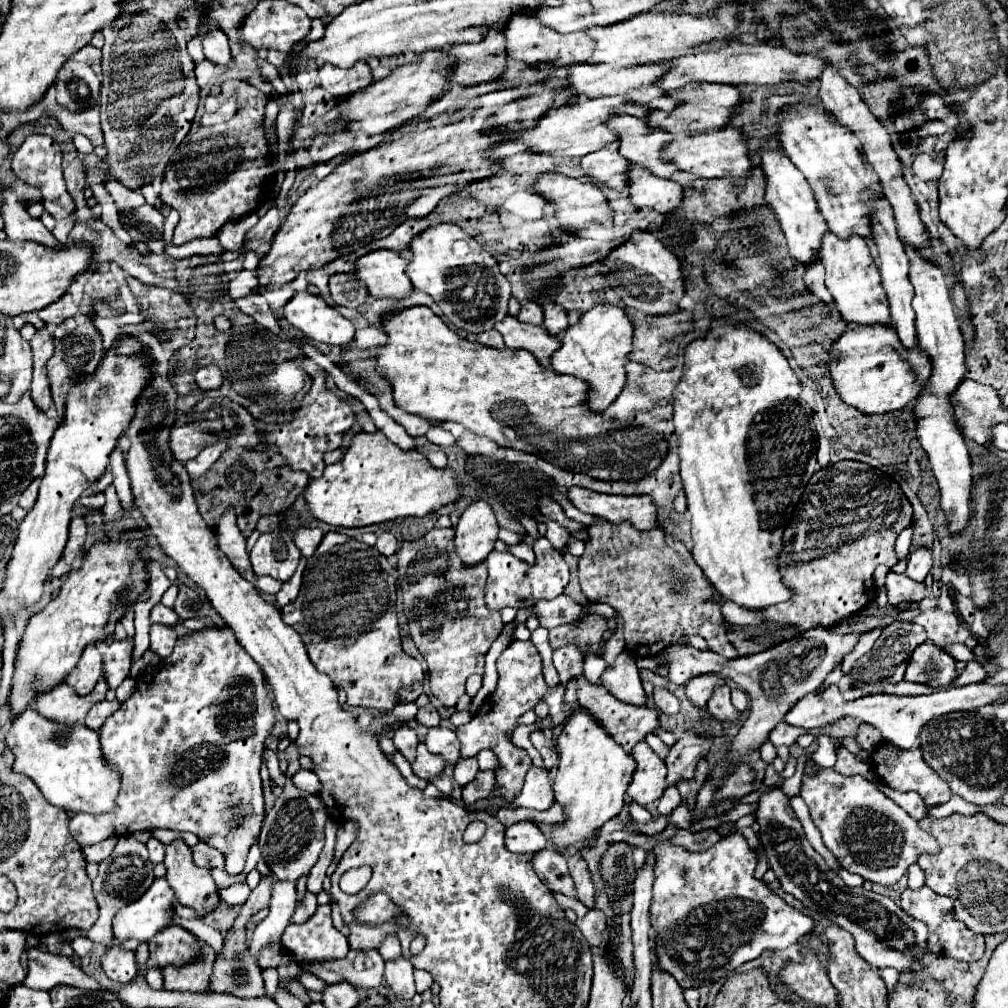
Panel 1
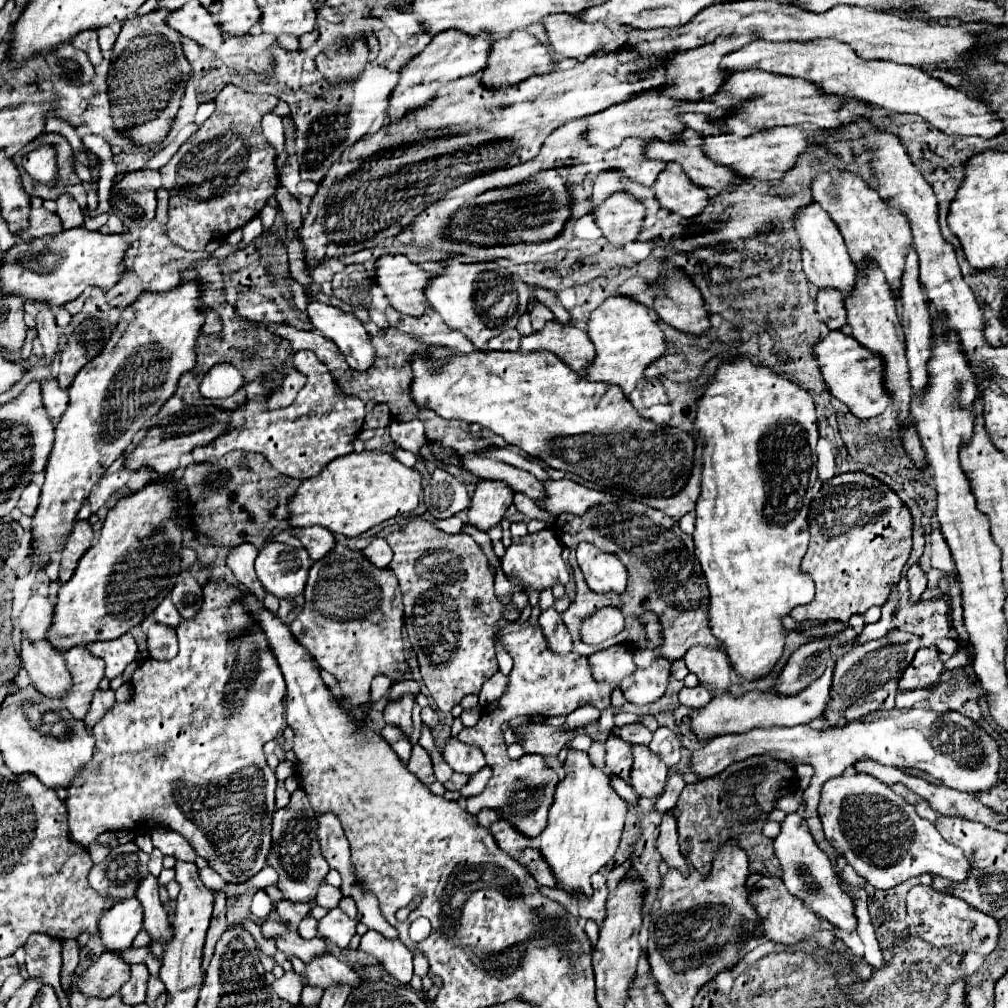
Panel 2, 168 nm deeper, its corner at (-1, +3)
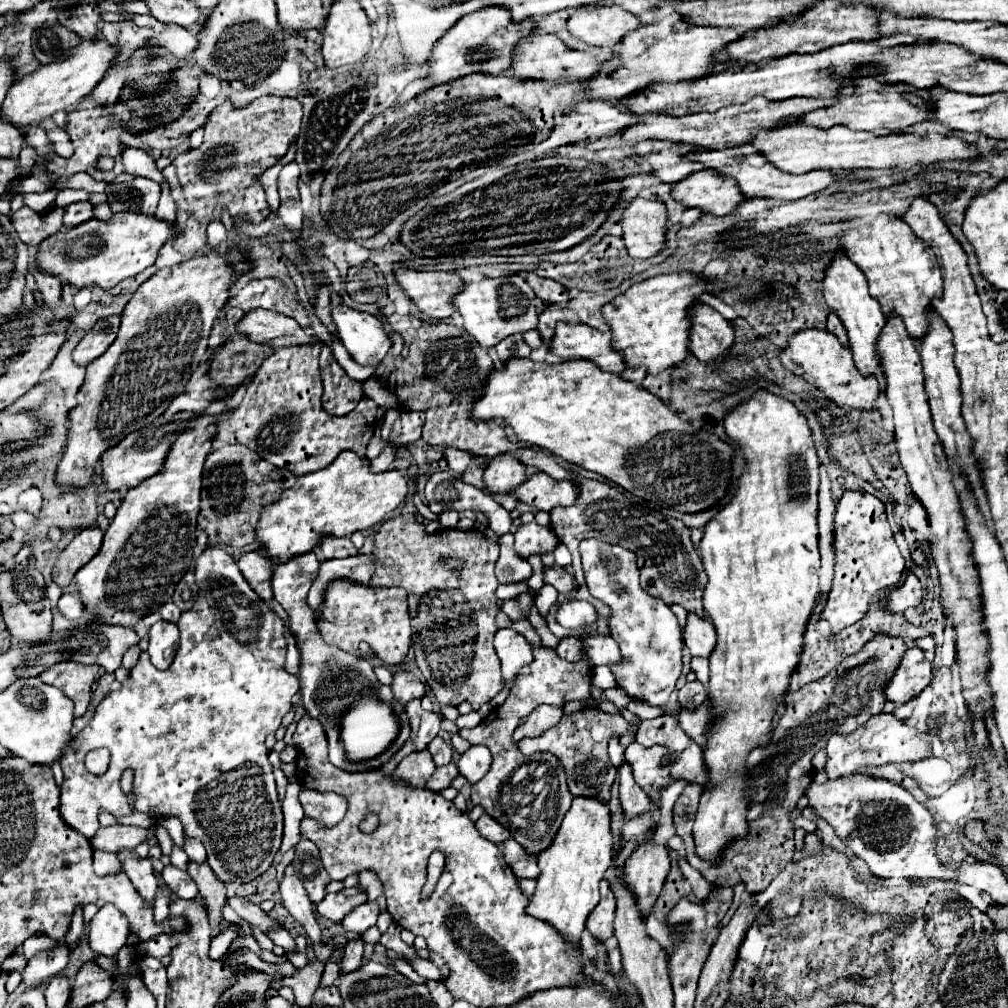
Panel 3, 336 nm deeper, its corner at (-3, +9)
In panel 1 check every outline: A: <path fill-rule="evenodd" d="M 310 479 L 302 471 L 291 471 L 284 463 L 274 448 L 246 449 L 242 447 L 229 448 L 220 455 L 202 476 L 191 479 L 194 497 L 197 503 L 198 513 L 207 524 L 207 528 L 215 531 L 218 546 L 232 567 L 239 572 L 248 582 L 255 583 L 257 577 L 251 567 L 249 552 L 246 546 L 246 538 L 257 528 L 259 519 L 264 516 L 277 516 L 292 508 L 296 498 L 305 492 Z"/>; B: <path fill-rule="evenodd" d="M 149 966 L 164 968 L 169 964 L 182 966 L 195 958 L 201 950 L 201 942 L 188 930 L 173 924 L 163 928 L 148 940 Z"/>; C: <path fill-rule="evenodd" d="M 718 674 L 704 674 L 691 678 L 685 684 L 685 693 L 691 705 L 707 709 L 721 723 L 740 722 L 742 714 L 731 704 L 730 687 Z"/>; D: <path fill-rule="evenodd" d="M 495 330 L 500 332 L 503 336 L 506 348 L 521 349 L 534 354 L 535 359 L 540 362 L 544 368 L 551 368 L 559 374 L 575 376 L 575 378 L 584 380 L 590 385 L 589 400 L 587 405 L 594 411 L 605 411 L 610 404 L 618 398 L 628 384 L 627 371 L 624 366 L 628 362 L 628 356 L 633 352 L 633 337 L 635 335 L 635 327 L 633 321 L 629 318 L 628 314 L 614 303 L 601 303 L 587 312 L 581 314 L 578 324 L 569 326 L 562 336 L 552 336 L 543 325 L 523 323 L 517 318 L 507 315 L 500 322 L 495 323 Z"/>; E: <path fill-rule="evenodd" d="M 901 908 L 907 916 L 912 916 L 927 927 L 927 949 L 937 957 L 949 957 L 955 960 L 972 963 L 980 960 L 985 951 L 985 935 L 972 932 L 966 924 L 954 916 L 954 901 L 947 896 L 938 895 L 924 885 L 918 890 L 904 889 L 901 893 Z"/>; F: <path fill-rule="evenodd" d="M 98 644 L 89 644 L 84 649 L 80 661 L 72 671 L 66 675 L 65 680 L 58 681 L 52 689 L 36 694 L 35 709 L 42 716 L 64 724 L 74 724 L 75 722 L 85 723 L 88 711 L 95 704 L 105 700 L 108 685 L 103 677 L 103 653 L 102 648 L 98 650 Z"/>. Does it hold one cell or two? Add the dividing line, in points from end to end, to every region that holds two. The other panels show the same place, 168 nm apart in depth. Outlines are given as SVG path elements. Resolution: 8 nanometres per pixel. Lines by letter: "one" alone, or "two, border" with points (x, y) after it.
A: two, border (215, 531), (219, 519), (231, 509), (234, 512), (237, 528), (245, 538)
B: one
C: two, border (726, 684), (719, 684), (712, 691), (706, 702), (707, 708)
D: two, border (561, 338), (561, 345), (550, 358), (551, 367)
E: one
F: two, border (102, 677), (97, 680), (91, 691), (85, 695), (80, 695), (64, 680)

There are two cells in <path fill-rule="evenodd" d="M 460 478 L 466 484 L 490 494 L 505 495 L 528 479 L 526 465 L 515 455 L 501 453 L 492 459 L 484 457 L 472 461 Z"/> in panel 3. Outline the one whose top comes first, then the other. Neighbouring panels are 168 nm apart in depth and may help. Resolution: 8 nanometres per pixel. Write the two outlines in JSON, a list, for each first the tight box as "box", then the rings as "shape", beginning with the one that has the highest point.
[{"box":[483,452,528,495],"shape":[[[510,452],[501,453],[489,459],[483,479],[488,493],[505,495],[528,479],[526,465]]]},{"box":[460,457,489,491],"shape":[[[484,457],[472,461],[468,468],[460,474],[461,480],[466,484],[477,487],[477,489],[486,491],[483,474],[488,466],[488,462],[489,459],[484,459]]]}]

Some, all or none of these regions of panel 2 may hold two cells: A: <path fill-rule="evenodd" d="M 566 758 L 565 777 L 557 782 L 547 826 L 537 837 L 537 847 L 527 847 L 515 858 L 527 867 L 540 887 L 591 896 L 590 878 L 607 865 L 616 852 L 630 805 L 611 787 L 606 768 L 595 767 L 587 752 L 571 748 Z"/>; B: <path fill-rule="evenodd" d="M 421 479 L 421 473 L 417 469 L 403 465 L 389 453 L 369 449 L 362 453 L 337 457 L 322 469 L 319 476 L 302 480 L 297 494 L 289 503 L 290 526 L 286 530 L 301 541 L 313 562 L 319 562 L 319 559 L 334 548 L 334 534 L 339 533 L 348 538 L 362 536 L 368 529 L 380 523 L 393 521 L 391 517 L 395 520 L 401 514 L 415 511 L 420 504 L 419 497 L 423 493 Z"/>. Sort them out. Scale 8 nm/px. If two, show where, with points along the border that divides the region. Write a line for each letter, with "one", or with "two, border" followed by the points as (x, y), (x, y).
A: two, border (537, 847), (551, 869), (559, 887)
B: two, border (290, 526), (304, 527), (316, 524), (334, 533)

